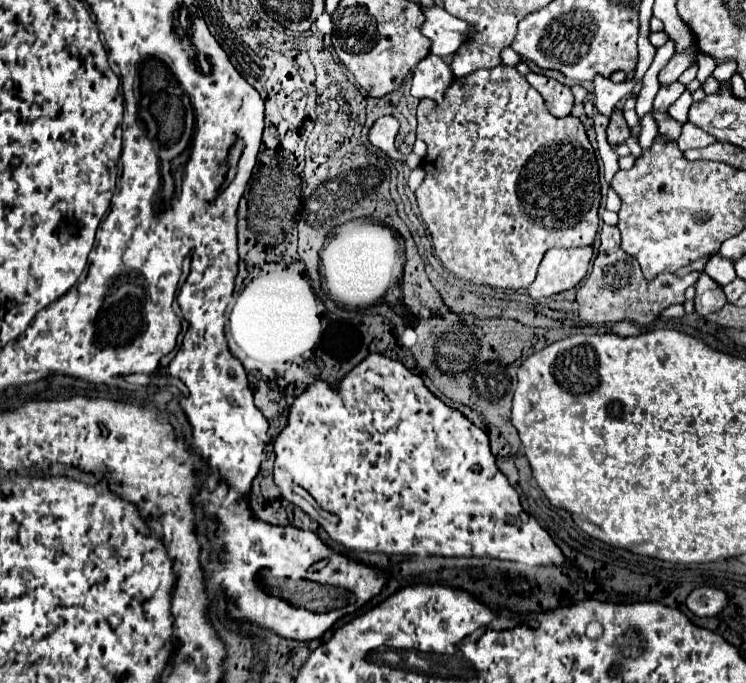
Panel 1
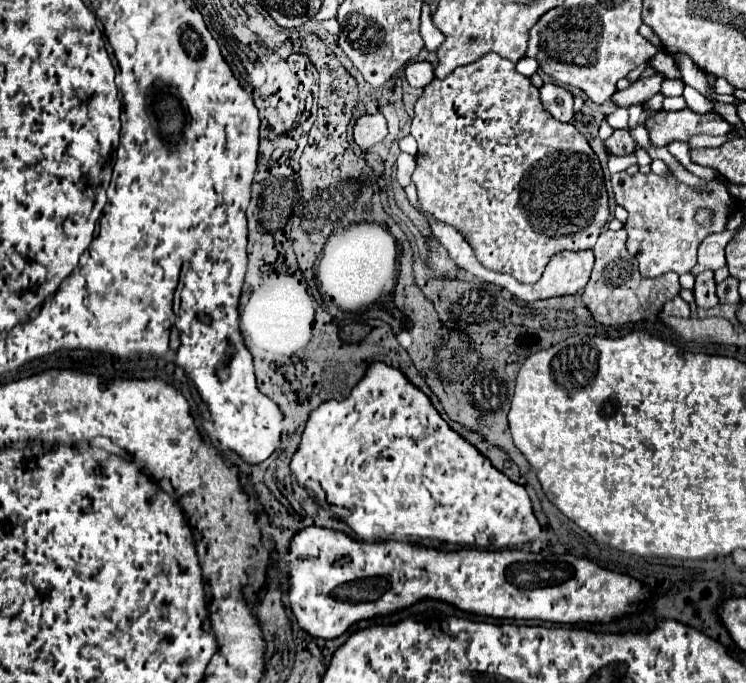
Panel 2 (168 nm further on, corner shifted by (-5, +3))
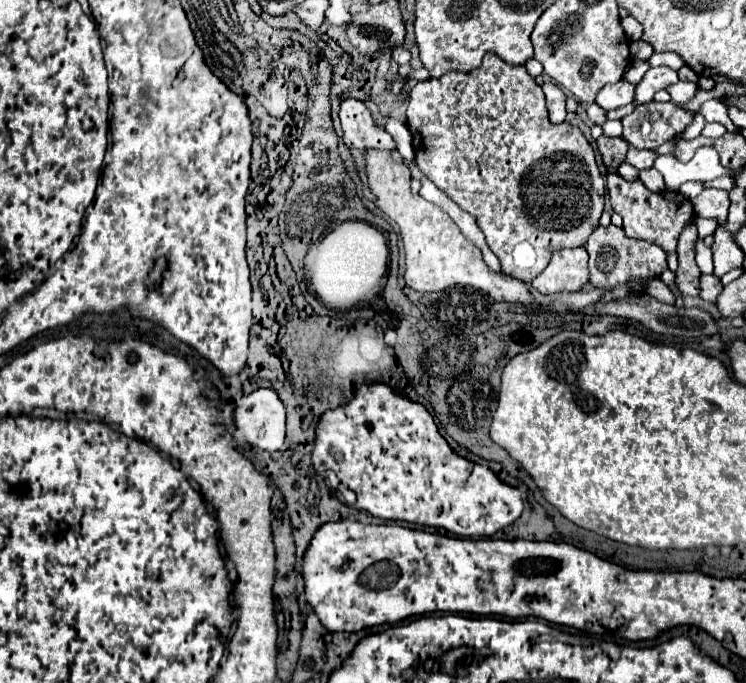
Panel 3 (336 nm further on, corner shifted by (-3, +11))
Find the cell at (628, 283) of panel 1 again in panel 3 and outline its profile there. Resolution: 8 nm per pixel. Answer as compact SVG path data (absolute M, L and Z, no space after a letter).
M598 226L588 242L586 242L586 250L588 250L588 264L590 264L590 284L594 288L612 288L602 300L618 300L624 298L626 294L642 294L642 282L648 278L654 278L656 274L660 276L668 266L666 266L666 252L646 240L634 240L628 238L624 234L622 228L616 226L608 226L602 228Z

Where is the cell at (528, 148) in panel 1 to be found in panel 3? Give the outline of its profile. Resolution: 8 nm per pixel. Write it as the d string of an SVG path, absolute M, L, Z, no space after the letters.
M486 56L484 64L480 68L476 68L476 72L468 72L468 74L460 74L460 72L448 72L444 74L440 80L424 80L418 82L408 96L408 130L414 136L414 150L416 150L416 164L420 168L420 172L432 180L442 192L446 192L462 210L470 212L480 230L486 236L486 244L488 248L498 256L502 272L508 276L516 276L518 280L524 282L532 282L548 264L550 256L560 250L560 248L576 248L576 246L584 246L588 236L598 228L598 220L600 214L604 210L604 196L606 196L606 188L604 188L604 180L598 172L596 160L594 160L594 150L590 146L590 142L584 138L584 134L580 132L580 128L570 126L566 122L552 126L548 122L548 110L544 106L544 94L542 88L534 82L534 78L526 72L526 68L520 66L510 66L510 64L500 64L500 60L496 60L496 56Z

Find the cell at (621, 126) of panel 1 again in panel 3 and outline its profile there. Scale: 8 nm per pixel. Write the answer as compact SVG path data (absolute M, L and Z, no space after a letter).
M600 136L596 140L598 144L598 150L602 154L602 162L604 166L614 172L626 158L626 152L628 152L628 144L624 144L622 138L606 138L606 136Z

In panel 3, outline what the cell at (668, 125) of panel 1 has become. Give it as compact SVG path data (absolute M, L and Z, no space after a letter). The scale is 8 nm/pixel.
M643 40L632 41L629 45L630 56L633 60L648 60L654 50L650 44Z

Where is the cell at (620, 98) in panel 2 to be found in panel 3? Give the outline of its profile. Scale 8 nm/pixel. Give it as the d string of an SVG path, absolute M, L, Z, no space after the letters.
M620 80L616 84L610 84L610 86L604 86L598 96L596 96L596 104L604 110L614 110L614 108L620 108L620 106L626 106L632 102L632 92L634 92L634 84L626 82L626 80Z

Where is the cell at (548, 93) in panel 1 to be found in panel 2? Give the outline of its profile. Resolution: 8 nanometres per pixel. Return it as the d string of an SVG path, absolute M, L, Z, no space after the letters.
M546 82L540 88L540 98L544 108L556 118L556 120L564 120L570 122L574 116L574 96L560 84L554 82Z

